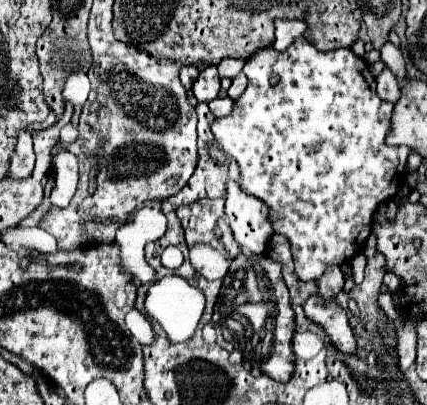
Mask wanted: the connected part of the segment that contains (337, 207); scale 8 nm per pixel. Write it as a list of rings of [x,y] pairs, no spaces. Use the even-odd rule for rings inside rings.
[[[296,37],[296,41],[284,51],[278,53],[272,47],[260,49],[258,53],[254,53],[246,65],[244,65],[244,73],[248,77],[248,87],[246,91],[234,101],[234,109],[228,117],[220,117],[212,123],[212,133],[216,143],[220,145],[220,149],[224,149],[240,167],[240,177],[238,177],[238,185],[244,193],[260,199],[262,203],[266,203],[266,207],[270,209],[270,221],[272,221],[272,229],[274,233],[284,235],[290,241],[292,247],[292,259],[294,259],[294,273],[300,281],[316,281],[324,275],[326,267],[330,265],[342,265],[346,261],[350,261],[356,253],[360,253],[366,245],[366,239],[370,235],[372,229],[372,217],[378,209],[378,205],[390,201],[396,197],[398,187],[404,183],[404,175],[406,175],[406,157],[410,153],[410,149],[404,147],[390,147],[386,145],[386,133],[390,129],[390,117],[392,117],[392,109],[394,105],[388,101],[382,101],[376,95],[376,81],[368,69],[368,63],[360,57],[356,57],[350,49],[336,49],[336,51],[318,51],[312,43],[306,41],[306,37]],[[276,73],[280,75],[280,83],[278,85],[270,85],[268,79],[270,75]]]

